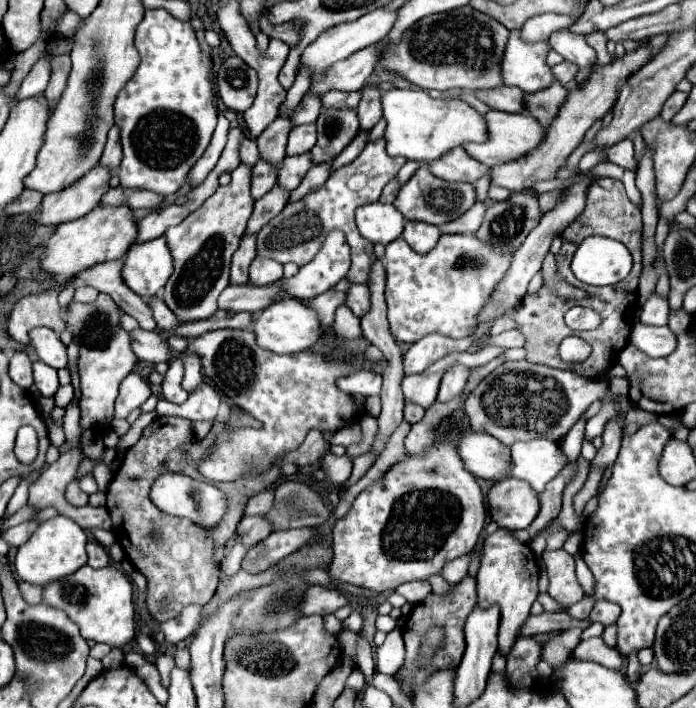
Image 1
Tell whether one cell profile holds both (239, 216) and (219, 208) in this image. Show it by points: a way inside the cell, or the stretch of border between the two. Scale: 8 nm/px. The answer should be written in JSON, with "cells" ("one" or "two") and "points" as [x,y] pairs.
{"cells":"one","points":[[228,218]]}

